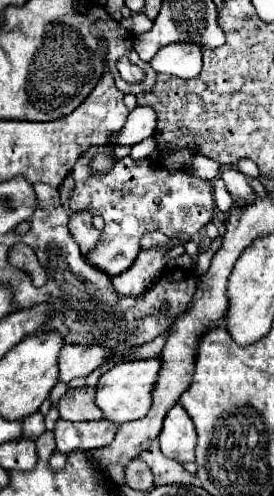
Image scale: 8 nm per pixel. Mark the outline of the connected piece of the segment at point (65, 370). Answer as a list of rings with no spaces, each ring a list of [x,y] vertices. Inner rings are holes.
[[[67,344],[59,354],[59,378],[71,382],[73,378],[85,378],[89,372],[105,364],[111,356],[109,348],[97,344]]]

